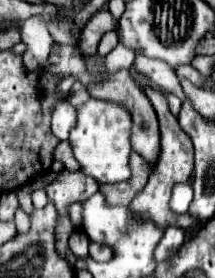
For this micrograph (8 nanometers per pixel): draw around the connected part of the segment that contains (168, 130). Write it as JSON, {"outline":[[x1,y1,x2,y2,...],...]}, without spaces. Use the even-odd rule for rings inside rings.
{"outline":[[145,88,145,94,151,100,151,104,153,104,157,116,159,116,161,156,159,156,159,162,157,162,153,176,149,176,147,186,143,188,143,192,139,192,135,196,135,200,129,204,129,208,133,208,133,212,141,212,141,216,149,216,149,220,157,220,157,224,161,224,161,228,167,228,167,226,189,228,189,226,197,224,197,220,189,214,175,214,169,208,169,200,171,200,171,190,173,190,175,184,187,184,191,180,191,174,193,174,193,144,191,144,189,136,185,136,185,132,181,130,177,118,169,112,165,94,161,90,155,90,155,88]]}

